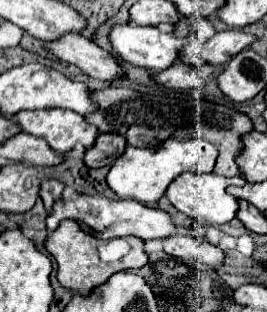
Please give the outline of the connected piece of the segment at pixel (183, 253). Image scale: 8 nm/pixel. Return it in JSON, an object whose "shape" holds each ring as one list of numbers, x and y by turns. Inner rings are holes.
{"shape":[[171,236,171,238,165,238,163,244,167,254,189,258,211,268,219,268,225,262,225,252,221,248,195,236]]}

